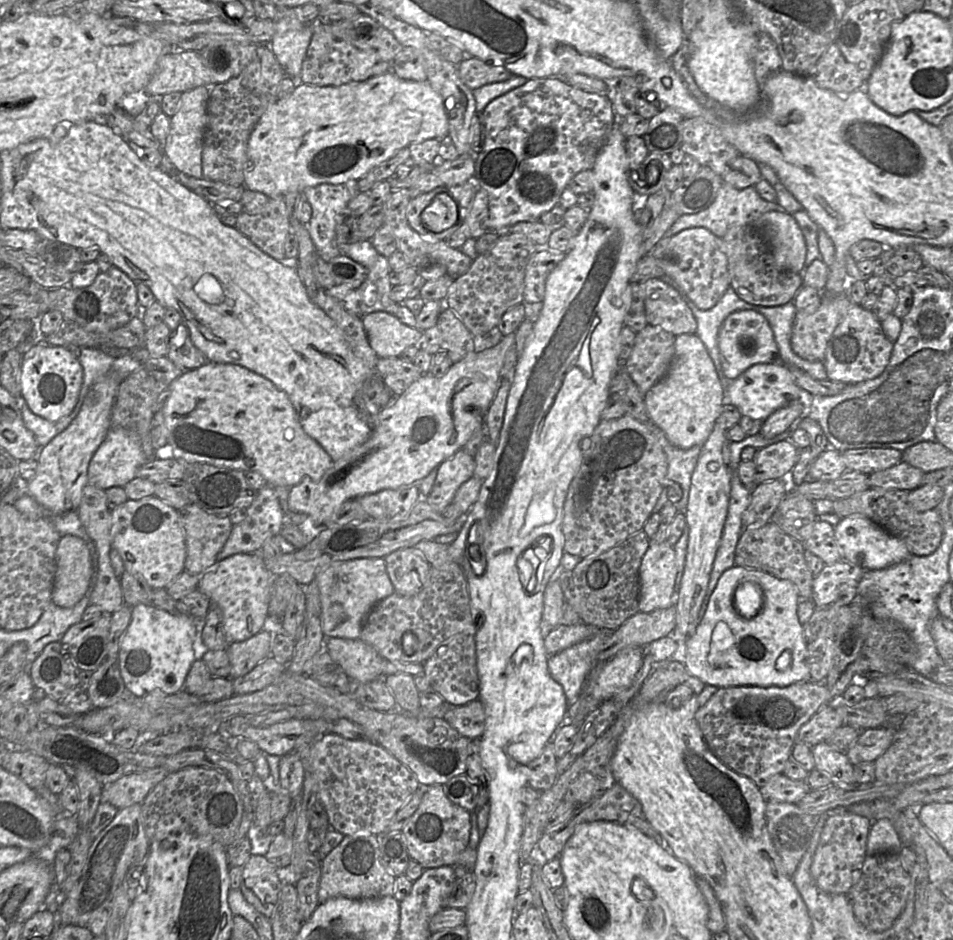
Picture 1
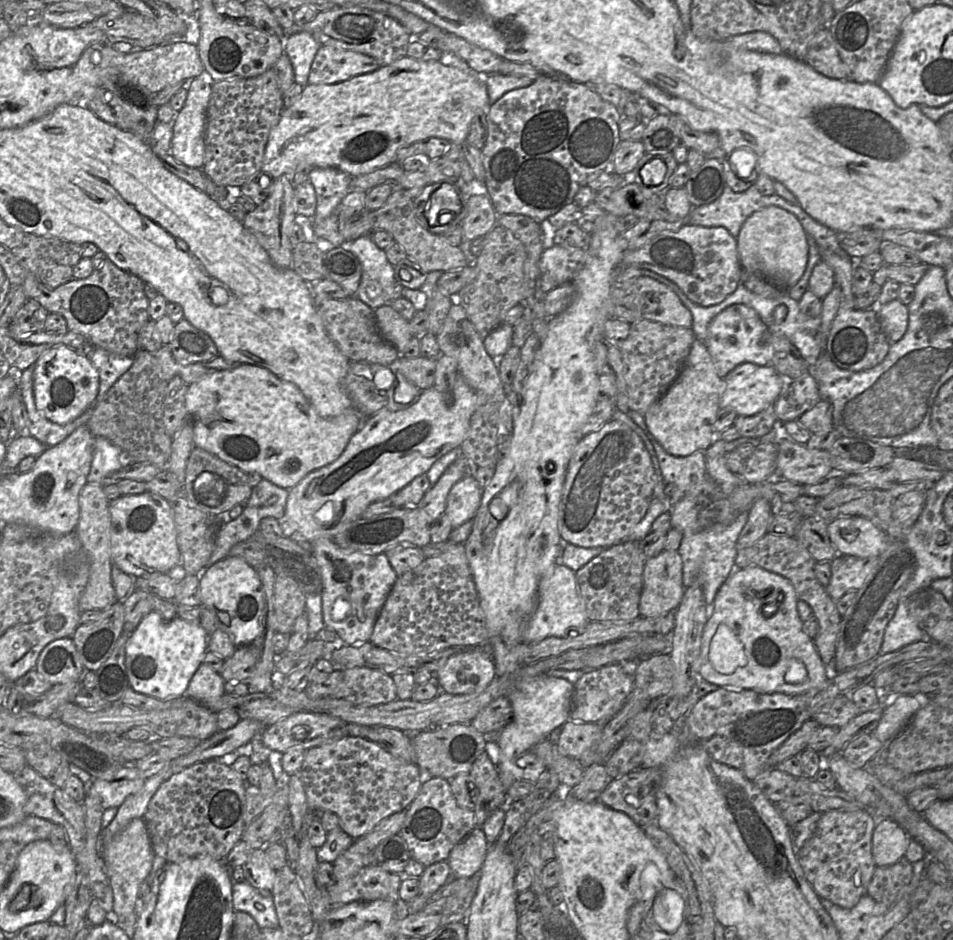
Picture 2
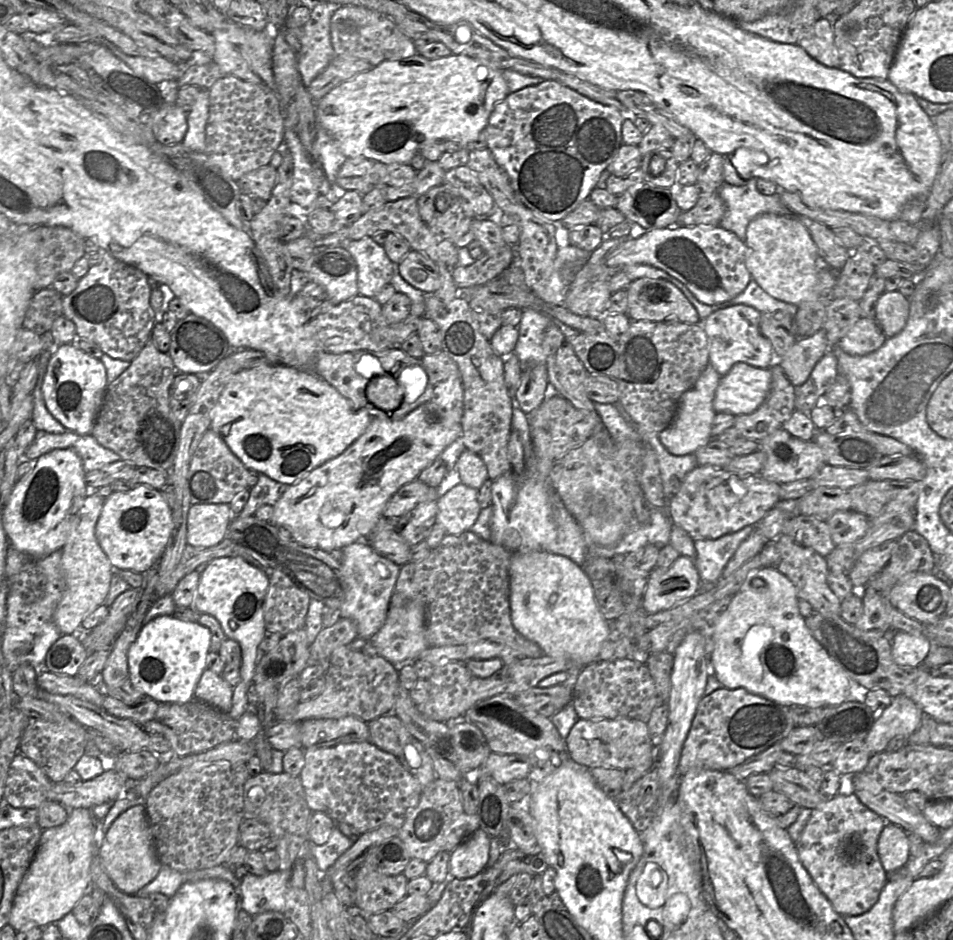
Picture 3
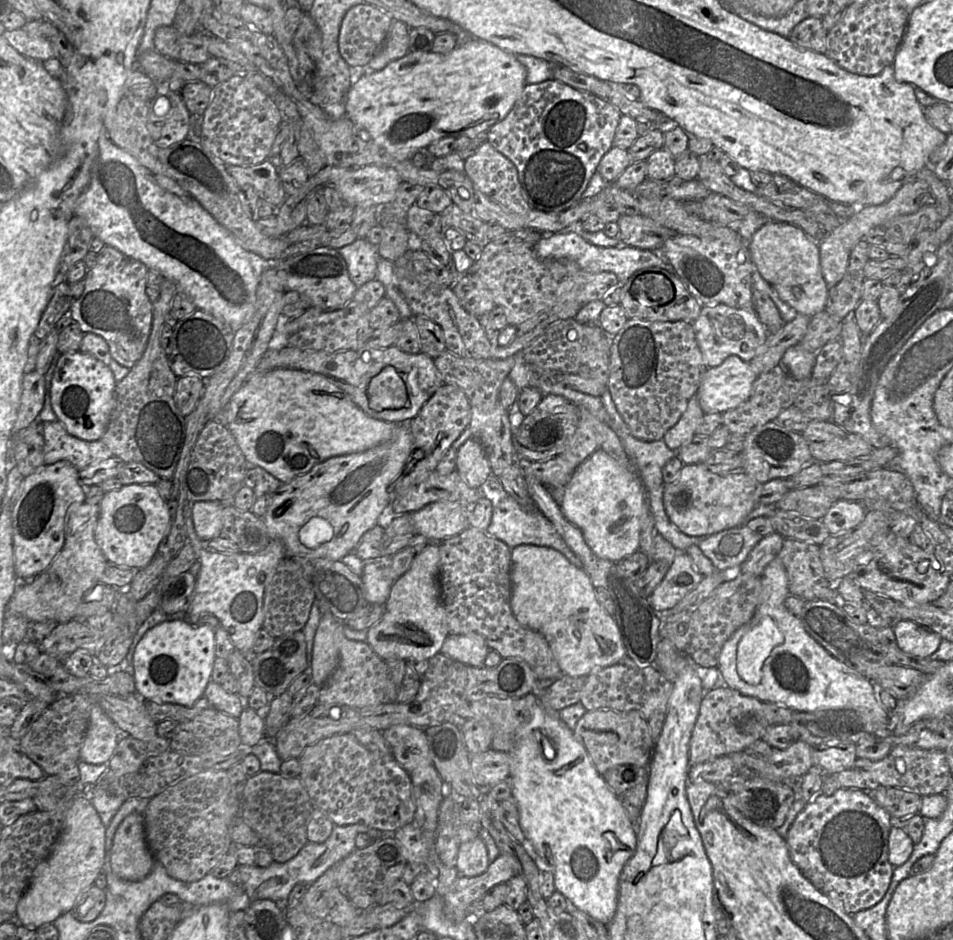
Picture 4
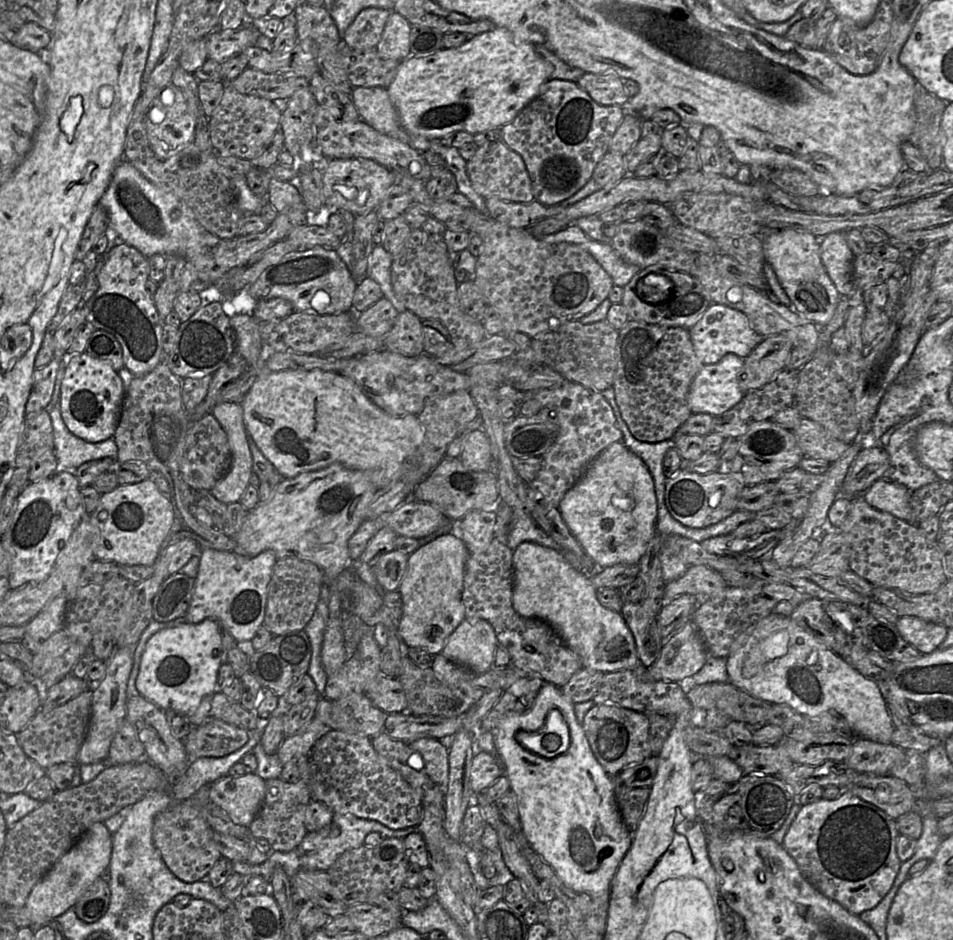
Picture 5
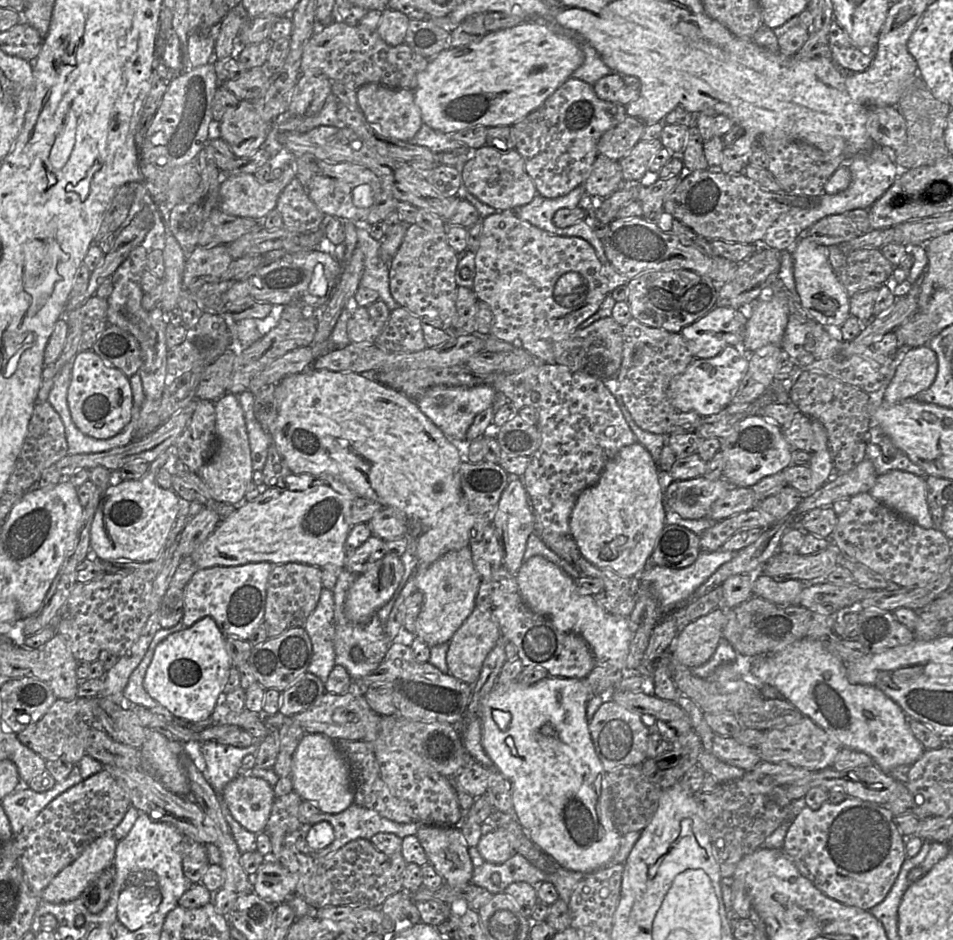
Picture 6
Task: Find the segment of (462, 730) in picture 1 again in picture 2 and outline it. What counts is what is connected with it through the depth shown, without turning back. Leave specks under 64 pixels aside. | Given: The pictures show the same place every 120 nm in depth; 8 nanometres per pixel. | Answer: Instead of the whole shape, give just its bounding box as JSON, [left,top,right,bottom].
[470,696,513,734]

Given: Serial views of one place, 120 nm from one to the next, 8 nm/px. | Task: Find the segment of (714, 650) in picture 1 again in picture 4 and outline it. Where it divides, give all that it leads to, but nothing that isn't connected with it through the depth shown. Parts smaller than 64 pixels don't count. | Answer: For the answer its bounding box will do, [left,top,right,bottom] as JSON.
[717,556,889,725]

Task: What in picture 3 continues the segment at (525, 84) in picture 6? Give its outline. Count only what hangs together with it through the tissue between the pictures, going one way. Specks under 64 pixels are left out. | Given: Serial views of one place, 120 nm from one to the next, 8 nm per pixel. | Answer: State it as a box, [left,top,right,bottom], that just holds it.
[315,53,508,165]

